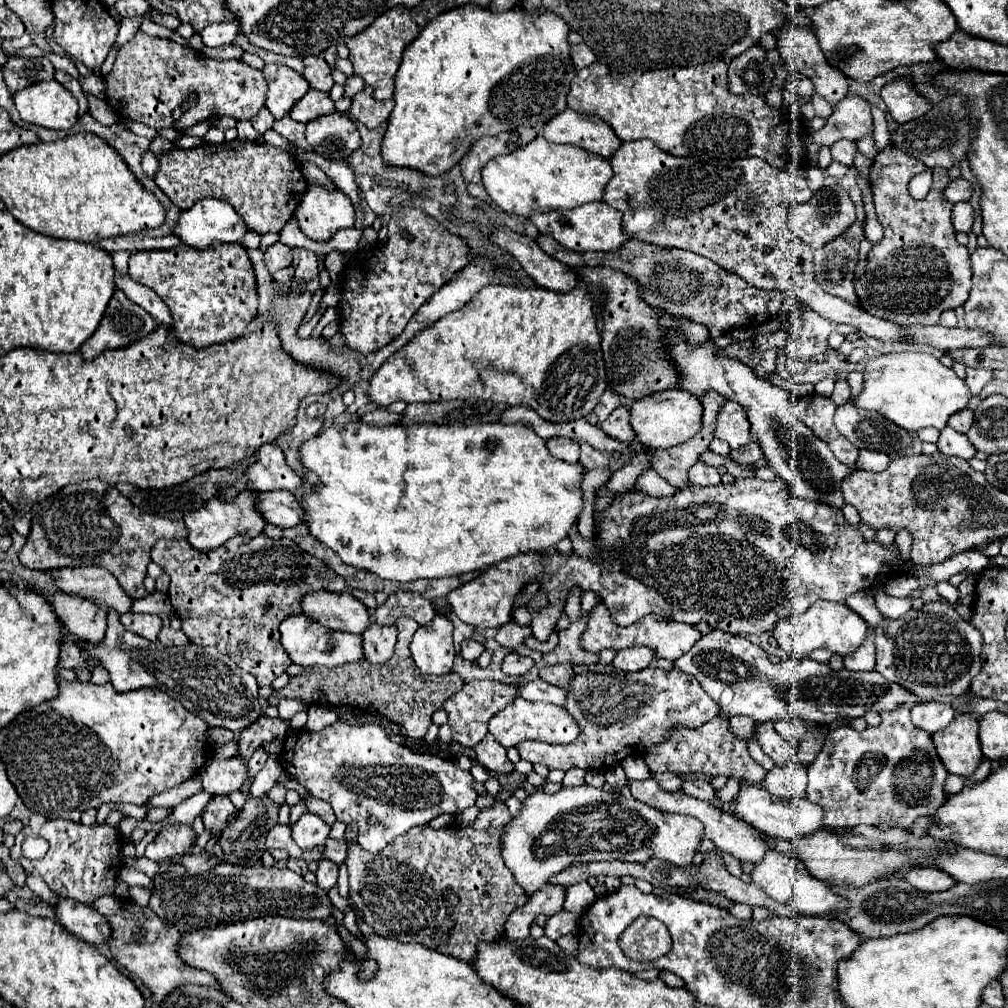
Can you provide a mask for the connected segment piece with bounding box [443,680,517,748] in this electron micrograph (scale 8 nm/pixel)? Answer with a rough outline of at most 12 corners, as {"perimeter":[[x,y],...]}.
{"perimeter":[[465,684],[443,704],[453,740],[487,736],[489,718],[517,698],[515,684]]}

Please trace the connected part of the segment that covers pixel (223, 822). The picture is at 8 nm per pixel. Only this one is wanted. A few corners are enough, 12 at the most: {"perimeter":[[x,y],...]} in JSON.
{"perimeter":[[215,796],[203,810],[205,828],[219,836],[237,814],[227,796]]}

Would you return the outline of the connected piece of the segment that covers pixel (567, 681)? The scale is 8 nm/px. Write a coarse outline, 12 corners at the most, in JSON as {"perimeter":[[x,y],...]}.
{"perimeter":[[571,664],[541,668],[549,684],[567,688],[575,674]]}

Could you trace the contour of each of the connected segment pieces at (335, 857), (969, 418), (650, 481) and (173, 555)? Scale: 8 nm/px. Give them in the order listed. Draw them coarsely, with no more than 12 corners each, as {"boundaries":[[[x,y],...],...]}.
{"boundaries":[[[329,838],[323,858],[341,864],[347,854],[345,840]],[[961,410],[949,418],[949,426],[967,434],[973,410]],[[643,470],[633,492],[651,498],[673,496],[677,488],[655,470]],[[287,538],[153,562],[197,646],[259,686],[291,666],[279,624],[345,578]]]}

